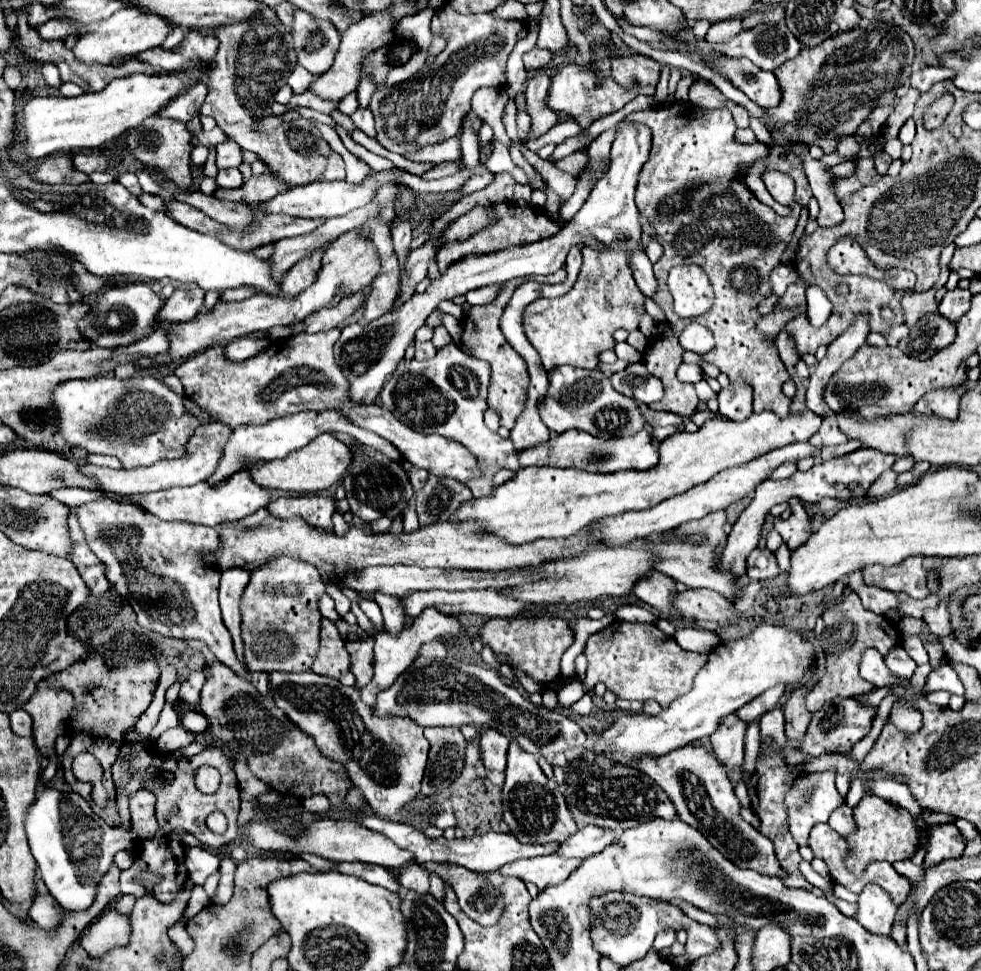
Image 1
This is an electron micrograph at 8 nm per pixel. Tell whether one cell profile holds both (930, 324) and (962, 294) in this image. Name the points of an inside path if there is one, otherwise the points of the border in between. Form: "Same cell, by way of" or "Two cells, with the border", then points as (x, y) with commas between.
Two cells, with the border (938, 310), (939, 313), (941, 313), (941, 315), (944, 315), (945, 317), (948, 317), (950, 320), (956, 322)

